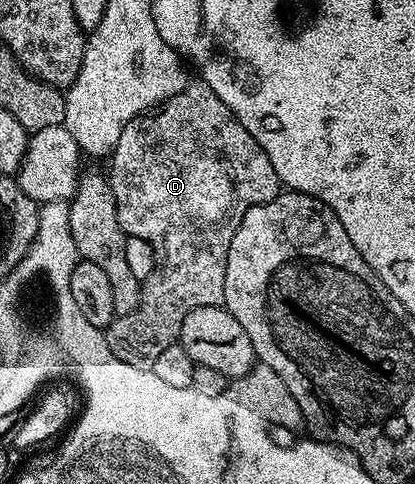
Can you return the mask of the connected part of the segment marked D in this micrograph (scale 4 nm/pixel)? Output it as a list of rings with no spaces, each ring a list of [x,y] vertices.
[[[201,81],[187,82],[186,88],[180,93],[168,97],[157,107],[145,111],[143,115],[137,115],[132,121],[128,121],[128,125],[124,125],[124,133],[120,133],[120,141],[116,141],[116,149],[114,154],[109,156],[108,163],[110,163],[110,171],[108,170],[110,188],[116,197],[116,213],[122,230],[127,235],[144,237],[144,241],[148,241],[148,245],[152,245],[152,249],[156,253],[156,265],[149,277],[142,280],[142,292],[136,309],[132,309],[132,313],[127,315],[117,316],[111,321],[110,326],[105,328],[106,340],[112,353],[116,353],[116,357],[120,357],[120,361],[133,367],[145,368],[147,365],[154,364],[156,357],[160,357],[160,353],[164,353],[164,349],[168,349],[168,345],[179,342],[184,317],[188,317],[188,313],[192,313],[192,309],[223,306],[224,273],[226,272],[226,258],[228,257],[228,249],[232,245],[232,237],[236,233],[244,213],[248,213],[250,207],[257,207],[261,203],[270,203],[276,199],[280,194],[280,184],[276,177],[276,169],[272,169],[272,161],[268,161],[268,153],[264,153],[264,149],[260,149],[256,137],[252,137],[252,133],[248,133],[248,129],[244,129],[244,125],[240,125],[240,121],[234,116],[232,109],[228,109],[228,105],[224,105],[224,101],[220,101],[220,97],[216,97],[216,93],[212,93],[210,86]]]

